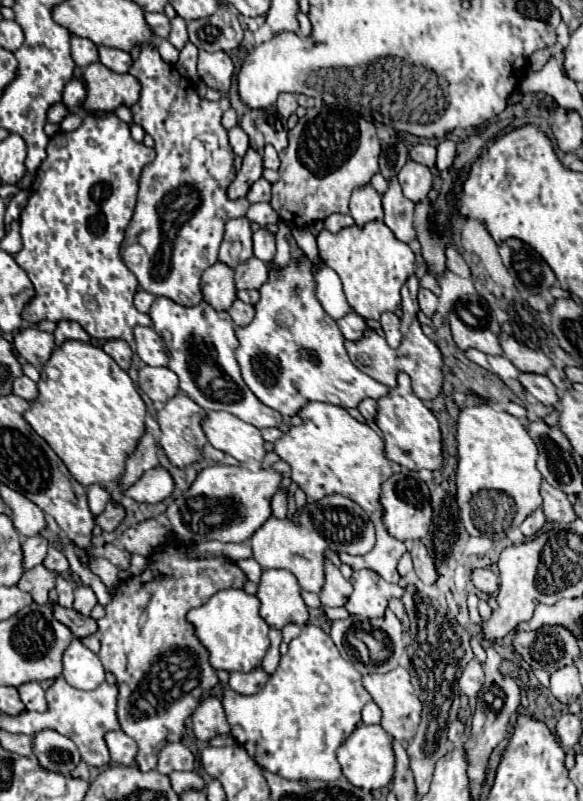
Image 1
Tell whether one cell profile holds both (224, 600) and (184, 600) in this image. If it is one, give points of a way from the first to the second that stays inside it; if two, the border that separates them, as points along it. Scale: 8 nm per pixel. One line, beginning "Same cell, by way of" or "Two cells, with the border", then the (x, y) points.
Two cells, with the border (199, 640), (197, 634), (194, 634), (194, 626), (188, 620), (189, 611), (206, 603), (214, 594), (217, 594), (217, 591), (230, 588), (244, 589)

